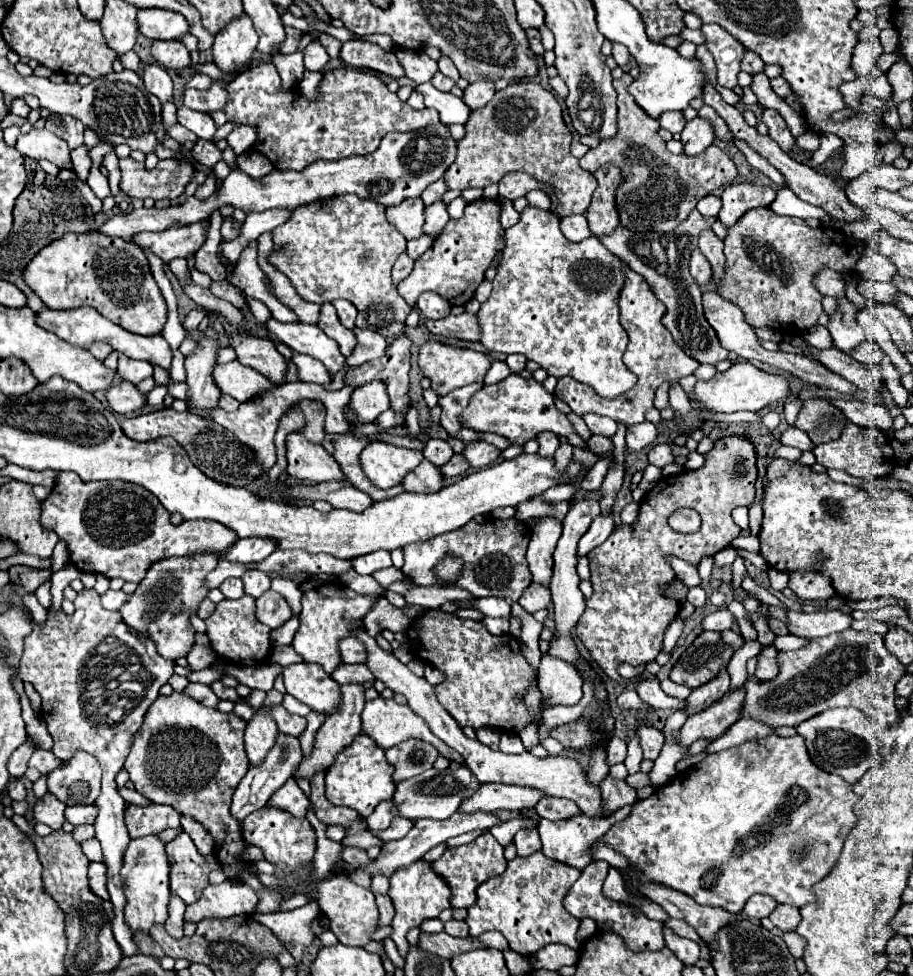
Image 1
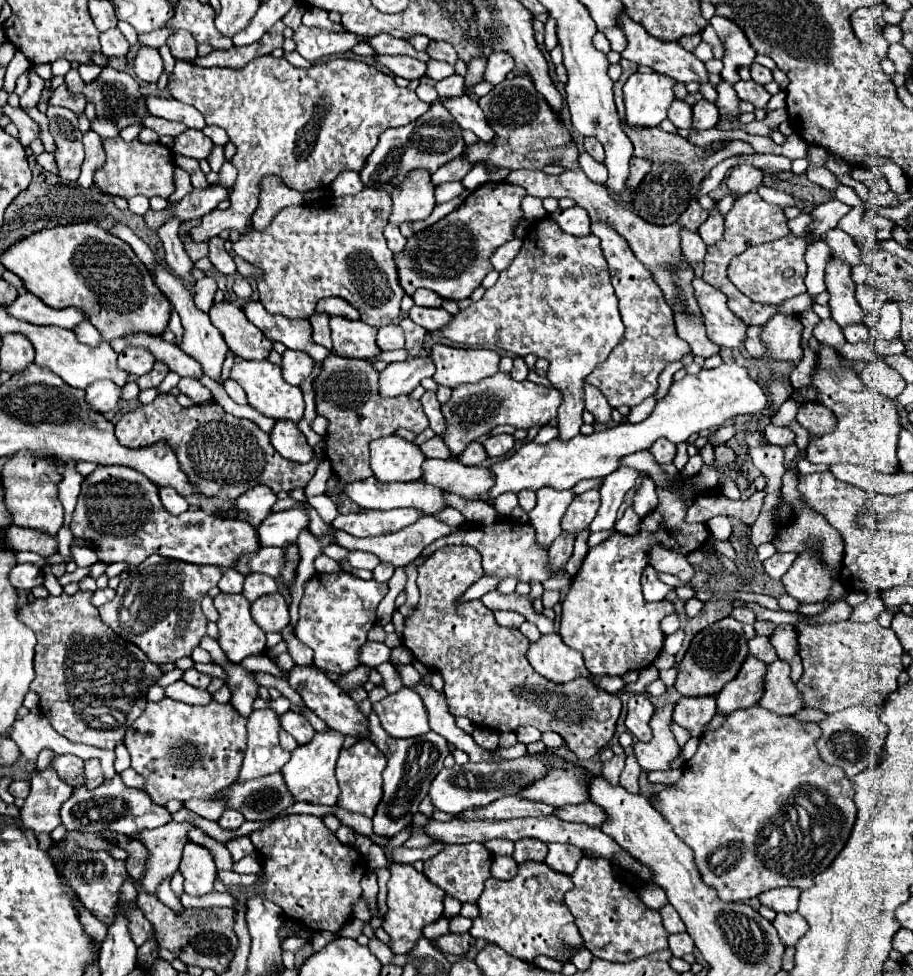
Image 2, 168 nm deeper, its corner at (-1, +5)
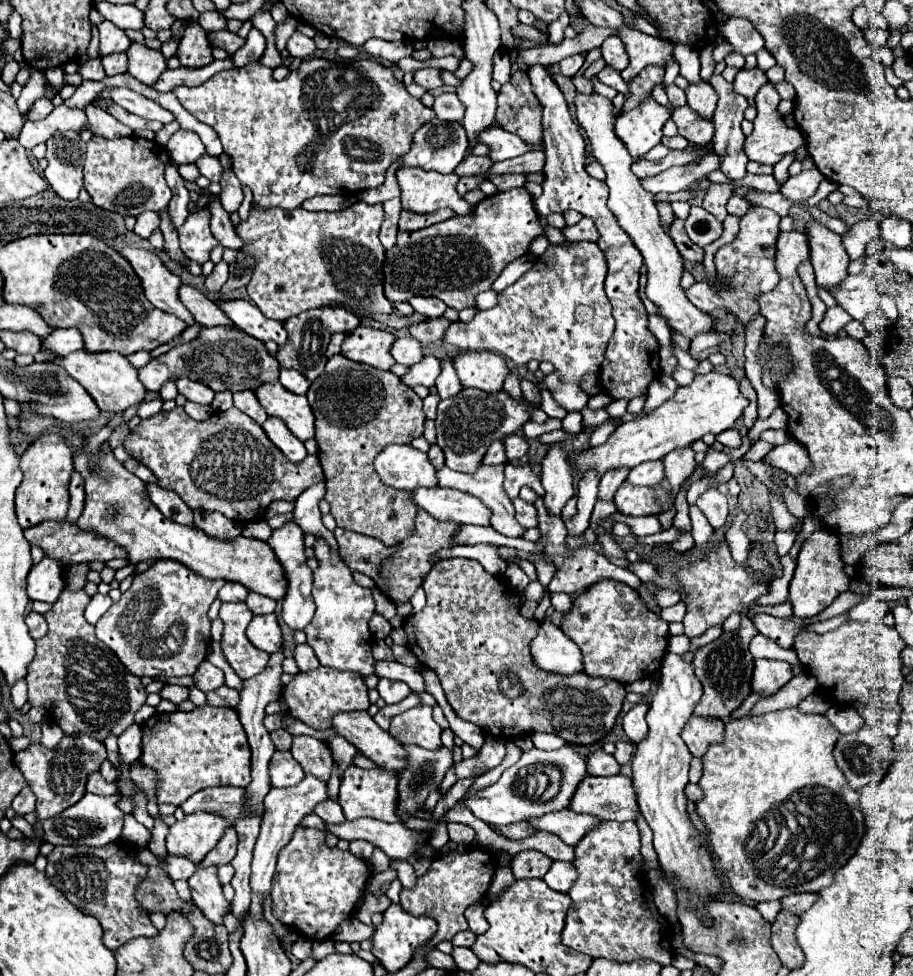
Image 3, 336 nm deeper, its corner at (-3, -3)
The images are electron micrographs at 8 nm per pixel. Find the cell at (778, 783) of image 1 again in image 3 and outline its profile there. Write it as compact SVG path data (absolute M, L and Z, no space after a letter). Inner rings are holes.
M797 708L789 710L777 710L777 712L767 712L761 716L745 716L739 720L729 720L725 724L725 738L717 744L711 744L707 752L703 754L703 776L697 782L703 790L703 798L697 800L695 812L701 816L705 830L707 832L695 832L695 840L699 840L703 846L711 848L711 854L717 858L721 874L729 886L729 892L735 894L741 900L747 902L769 902L769 900L779 900L789 894L797 892L819 892L821 888L829 886L835 872L845 866L845 862L855 854L857 846L861 844L865 836L865 814L861 812L859 806L859 794L847 784L843 772L837 768L833 760L833 744L837 742L839 732L825 720L821 714L803 714Z

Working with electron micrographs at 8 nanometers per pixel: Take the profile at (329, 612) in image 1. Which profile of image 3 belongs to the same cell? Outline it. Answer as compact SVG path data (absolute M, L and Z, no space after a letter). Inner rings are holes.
M317 538L315 558L319 560L319 568L313 572L313 600L317 610L303 630L307 634L307 644L315 650L323 666L371 676L375 662L371 656L373 634L369 630L369 618L375 614L373 594L369 588L355 584L347 564L339 554L329 552L323 538Z

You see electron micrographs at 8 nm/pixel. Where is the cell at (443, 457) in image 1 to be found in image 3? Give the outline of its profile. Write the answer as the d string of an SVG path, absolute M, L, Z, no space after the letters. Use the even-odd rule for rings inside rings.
M433 444L431 448L429 448L429 452L427 452L427 456L429 456L429 460L431 460L431 464L439 470L439 468L443 468L445 466L445 458L443 458L443 450L437 446L437 444Z

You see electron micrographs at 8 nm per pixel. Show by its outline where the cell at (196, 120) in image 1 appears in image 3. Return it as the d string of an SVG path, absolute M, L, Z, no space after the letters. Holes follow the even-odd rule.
M111 88L109 94L115 100L115 104L119 104L127 112L133 112L145 120L157 120L161 124L169 124L175 120L175 116L169 110L161 108L157 102L153 102L129 88Z

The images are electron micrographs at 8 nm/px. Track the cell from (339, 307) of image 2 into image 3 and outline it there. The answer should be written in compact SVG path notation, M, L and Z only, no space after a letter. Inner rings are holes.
M331 306L331 308L315 308L313 312L303 312L299 316L285 320L283 324L285 324L285 330L289 334L289 340L287 340L285 348L279 348L279 352L277 352L279 364L283 368L297 368L301 374L305 374L313 382L323 372L325 362L327 362L327 356L319 354L319 350L329 344L329 338L335 332L351 332L353 328L357 328L361 324L361 320L345 308Z

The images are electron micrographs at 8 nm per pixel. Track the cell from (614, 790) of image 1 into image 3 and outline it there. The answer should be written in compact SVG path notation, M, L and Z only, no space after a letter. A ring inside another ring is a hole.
M617 742L615 746L617 746L617 750L615 750L615 754L613 754L613 756L615 756L615 760L617 760L621 766L623 766L623 764L627 764L627 762L631 760L631 756L633 756L633 750L635 750L635 748L633 748L629 742Z

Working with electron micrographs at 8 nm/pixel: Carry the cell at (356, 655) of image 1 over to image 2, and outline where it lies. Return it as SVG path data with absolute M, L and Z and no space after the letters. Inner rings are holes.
M367 642L359 654L359 662L365 666L371 666L371 668L379 666L383 662L389 662L389 658L391 658L391 650L381 642Z

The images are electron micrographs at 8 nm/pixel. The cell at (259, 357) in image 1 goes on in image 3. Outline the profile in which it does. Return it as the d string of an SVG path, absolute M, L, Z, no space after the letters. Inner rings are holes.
M181 286L181 302L185 302L185 306L189 308L189 312L193 314L193 318L207 328L213 326L223 326L223 328L235 328L235 324L229 320L229 316L225 312L221 312L221 308L209 300L203 292L199 292L197 288L191 286Z

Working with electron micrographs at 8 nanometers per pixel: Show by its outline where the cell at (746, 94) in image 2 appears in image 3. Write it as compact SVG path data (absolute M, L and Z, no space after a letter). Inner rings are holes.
M741 68L739 74L737 74L737 78L735 78L735 82L733 82L733 88L735 88L735 92L739 92L739 94L743 94L747 100L751 100L751 98L757 96L757 90L759 90L761 84L765 84L765 82L767 82L767 76L765 76L765 72L761 72L759 68L753 68L753 70Z

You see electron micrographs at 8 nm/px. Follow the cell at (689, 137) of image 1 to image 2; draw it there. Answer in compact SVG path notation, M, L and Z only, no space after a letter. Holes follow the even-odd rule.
M703 98L693 104L693 128L707 130L713 128L717 122L719 122L719 112L713 102Z

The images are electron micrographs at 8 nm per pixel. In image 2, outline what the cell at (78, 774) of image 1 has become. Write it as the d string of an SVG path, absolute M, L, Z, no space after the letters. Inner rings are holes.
M99 760L85 762L85 778L87 778L87 782L85 782L87 788L97 788L99 784L103 784L105 778L103 778L103 770L101 770Z

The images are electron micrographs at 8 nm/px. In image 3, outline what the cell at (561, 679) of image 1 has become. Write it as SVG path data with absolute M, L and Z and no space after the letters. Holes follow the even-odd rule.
M547 620L531 642L531 658L537 668L559 676L583 672L583 658L577 644L565 638L565 634Z

